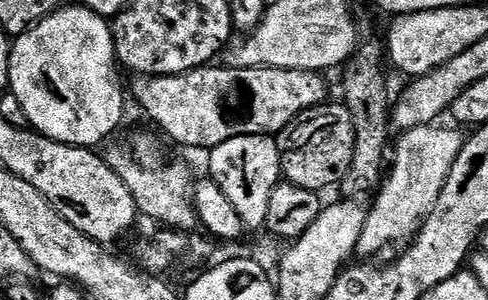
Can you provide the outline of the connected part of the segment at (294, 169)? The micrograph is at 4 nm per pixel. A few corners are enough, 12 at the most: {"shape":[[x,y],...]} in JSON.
{"shape":[[345,103],[310,109],[280,147],[285,183],[321,193],[349,177]]}

